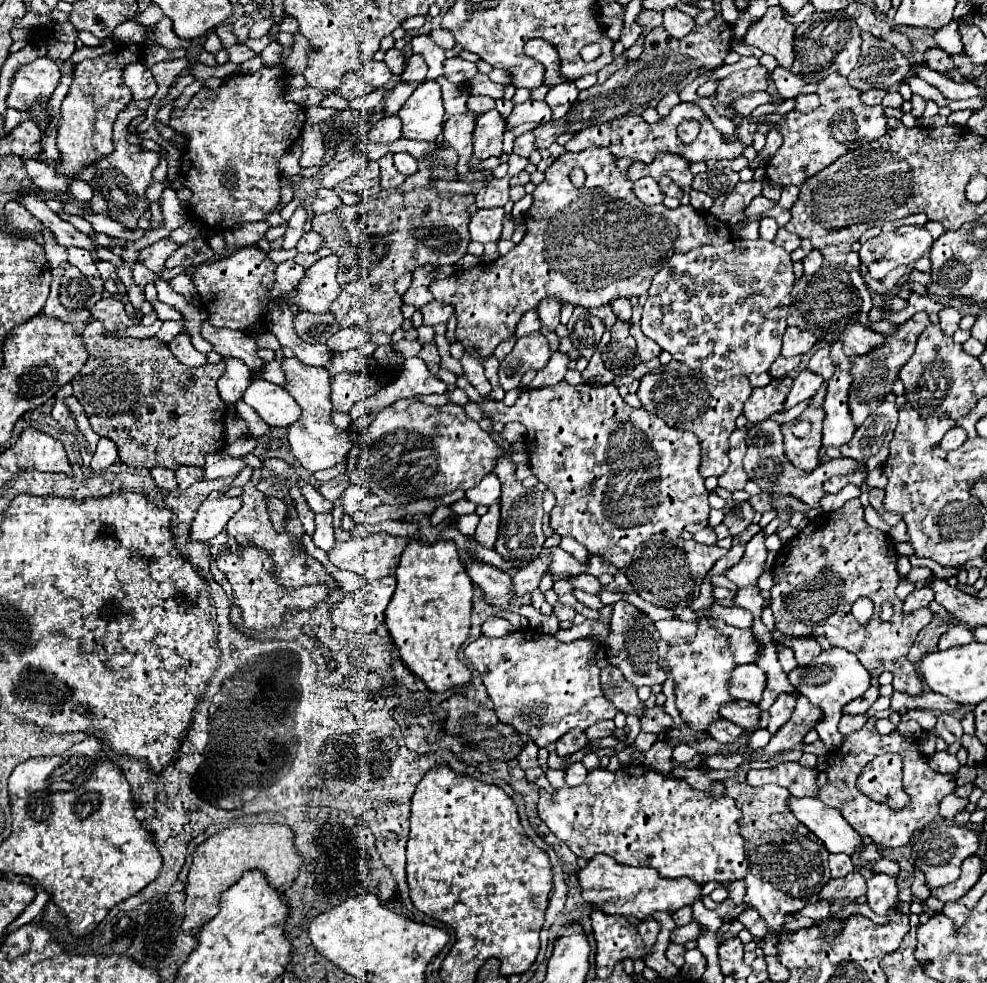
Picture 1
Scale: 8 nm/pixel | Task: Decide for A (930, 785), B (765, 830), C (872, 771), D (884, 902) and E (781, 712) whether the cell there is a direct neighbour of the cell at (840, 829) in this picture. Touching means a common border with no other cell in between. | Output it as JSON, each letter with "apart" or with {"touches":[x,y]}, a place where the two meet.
{"A":{"touches":[842,816]},"B":{"touches":[806,826]},"C":"apart","D":"apart","E":"apart"}

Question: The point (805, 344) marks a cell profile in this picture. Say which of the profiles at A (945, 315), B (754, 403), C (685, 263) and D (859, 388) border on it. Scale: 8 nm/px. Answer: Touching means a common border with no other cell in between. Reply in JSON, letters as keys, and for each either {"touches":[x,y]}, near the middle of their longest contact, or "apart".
{"A":"apart","B":"apart","C":{"touches":[781,340]},"D":"apart"}

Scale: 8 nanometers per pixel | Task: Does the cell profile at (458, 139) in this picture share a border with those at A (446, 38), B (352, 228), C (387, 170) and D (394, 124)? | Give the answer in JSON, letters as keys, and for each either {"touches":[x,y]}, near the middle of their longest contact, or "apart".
{"A":"apart","B":{"touches":[451,148]},"C":"apart","D":"apart"}

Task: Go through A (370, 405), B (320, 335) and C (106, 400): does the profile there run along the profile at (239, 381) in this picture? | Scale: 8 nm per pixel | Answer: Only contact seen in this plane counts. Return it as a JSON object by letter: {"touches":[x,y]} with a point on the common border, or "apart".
{"A":"apart","B":"apart","C":{"touches":[217,382]}}

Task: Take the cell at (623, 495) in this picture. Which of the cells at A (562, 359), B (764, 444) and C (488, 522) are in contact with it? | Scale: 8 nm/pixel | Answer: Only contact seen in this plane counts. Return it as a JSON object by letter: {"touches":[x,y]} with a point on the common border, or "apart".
{"A":{"touches":[547,386]},"B":"apart","C":"apart"}

